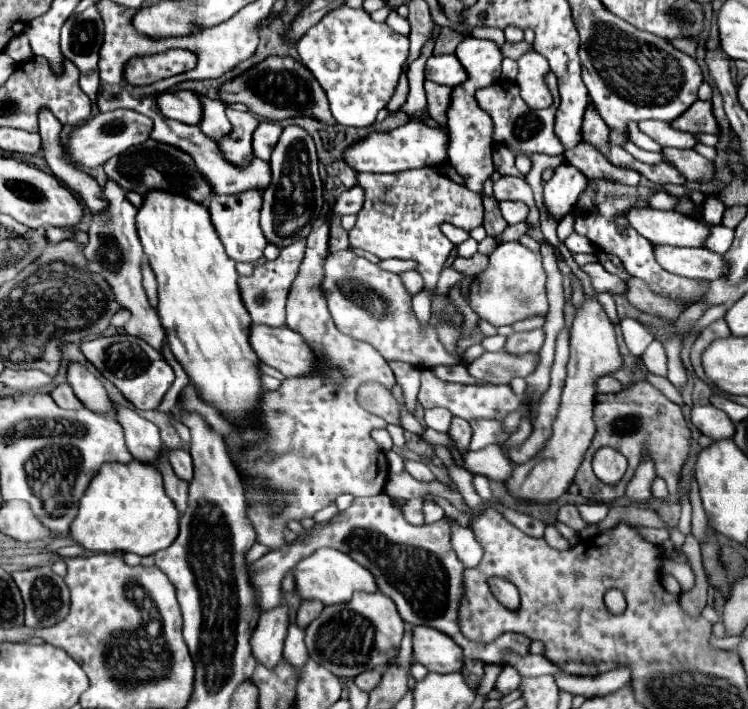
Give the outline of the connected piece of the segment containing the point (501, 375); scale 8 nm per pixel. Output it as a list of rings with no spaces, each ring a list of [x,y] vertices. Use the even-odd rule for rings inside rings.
[[[485,352],[481,358],[467,366],[467,372],[477,380],[509,384],[515,376],[529,376],[535,370],[537,360],[537,354],[511,356],[507,352]]]

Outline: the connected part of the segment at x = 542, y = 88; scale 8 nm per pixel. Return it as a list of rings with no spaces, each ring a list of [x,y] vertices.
[[[531,50],[519,60],[519,74],[515,78],[517,86],[521,88],[521,98],[535,109],[548,108],[553,98],[545,84],[545,74],[550,70],[548,61],[539,52]]]

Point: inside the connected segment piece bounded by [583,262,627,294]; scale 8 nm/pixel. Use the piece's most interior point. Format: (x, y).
(603, 281)

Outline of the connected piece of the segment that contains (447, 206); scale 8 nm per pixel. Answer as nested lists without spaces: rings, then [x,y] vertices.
[[[432,168],[410,169],[395,174],[359,174],[357,186],[365,192],[365,206],[349,232],[349,242],[375,254],[379,260],[401,258],[417,262],[425,288],[435,288],[451,254],[451,240],[439,230],[443,222],[473,230],[483,224],[483,200],[477,192],[451,182]]]

